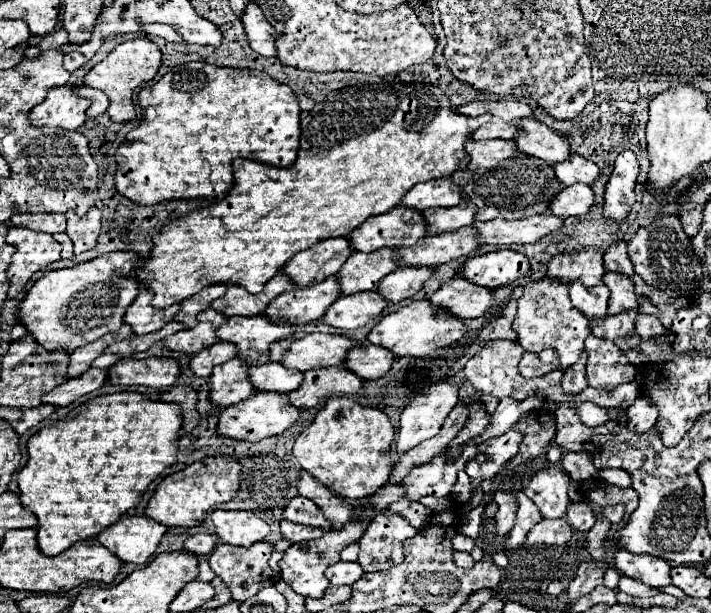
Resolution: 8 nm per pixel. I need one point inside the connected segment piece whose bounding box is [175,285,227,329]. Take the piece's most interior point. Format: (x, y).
(190, 308)

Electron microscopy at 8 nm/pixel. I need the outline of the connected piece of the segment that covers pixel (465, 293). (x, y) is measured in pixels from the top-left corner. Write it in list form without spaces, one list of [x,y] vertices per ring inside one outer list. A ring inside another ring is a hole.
[[[453,277],[447,283],[443,283],[429,297],[429,301],[433,305],[449,309],[453,315],[461,319],[477,319],[493,307],[495,295],[489,287],[479,287],[477,283],[471,283],[463,277]]]

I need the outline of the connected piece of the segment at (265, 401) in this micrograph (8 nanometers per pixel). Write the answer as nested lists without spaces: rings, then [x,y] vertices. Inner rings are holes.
[[[263,391],[257,393],[237,405],[225,407],[221,411],[219,417],[219,425],[217,425],[217,433],[231,437],[231,439],[243,439],[243,441],[261,441],[273,435],[283,433],[285,429],[293,427],[293,423],[297,423],[297,419],[301,417],[301,407],[291,407],[291,403],[287,403],[287,393],[273,393],[273,391]]]

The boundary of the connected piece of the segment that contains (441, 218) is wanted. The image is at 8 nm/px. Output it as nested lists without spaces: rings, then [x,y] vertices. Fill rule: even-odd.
[[[459,203],[455,207],[439,207],[439,209],[427,209],[423,211],[423,217],[427,219],[429,233],[445,233],[445,231],[457,231],[459,227],[473,225],[477,207],[473,203]]]

